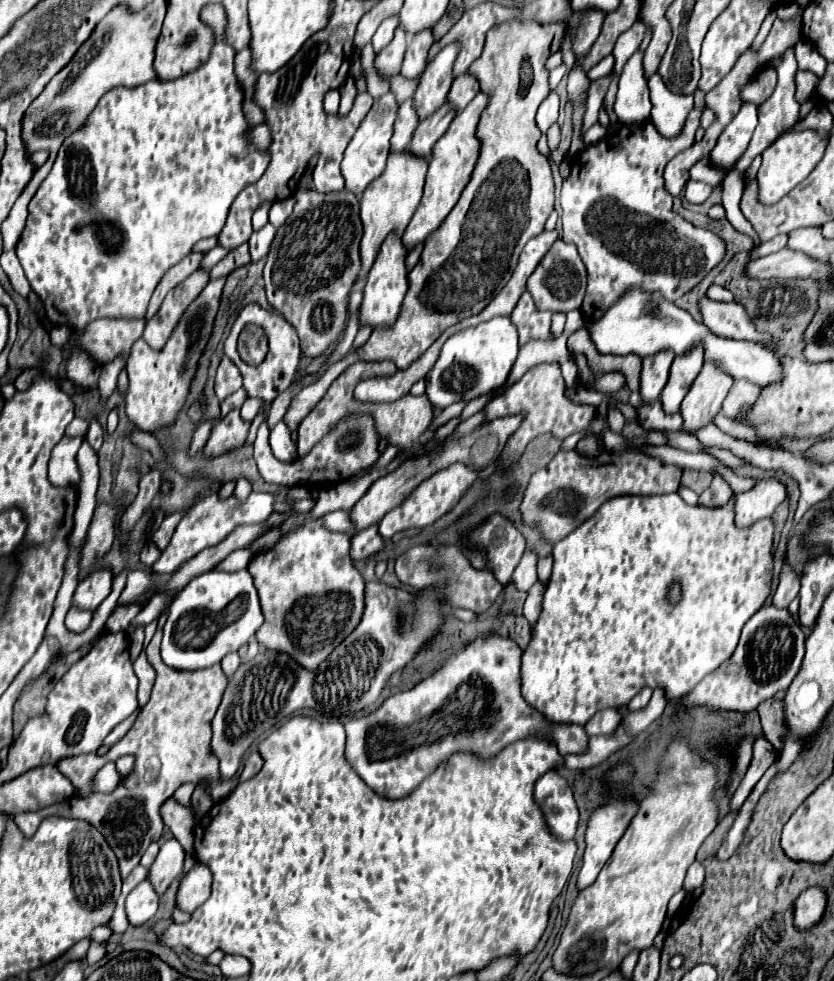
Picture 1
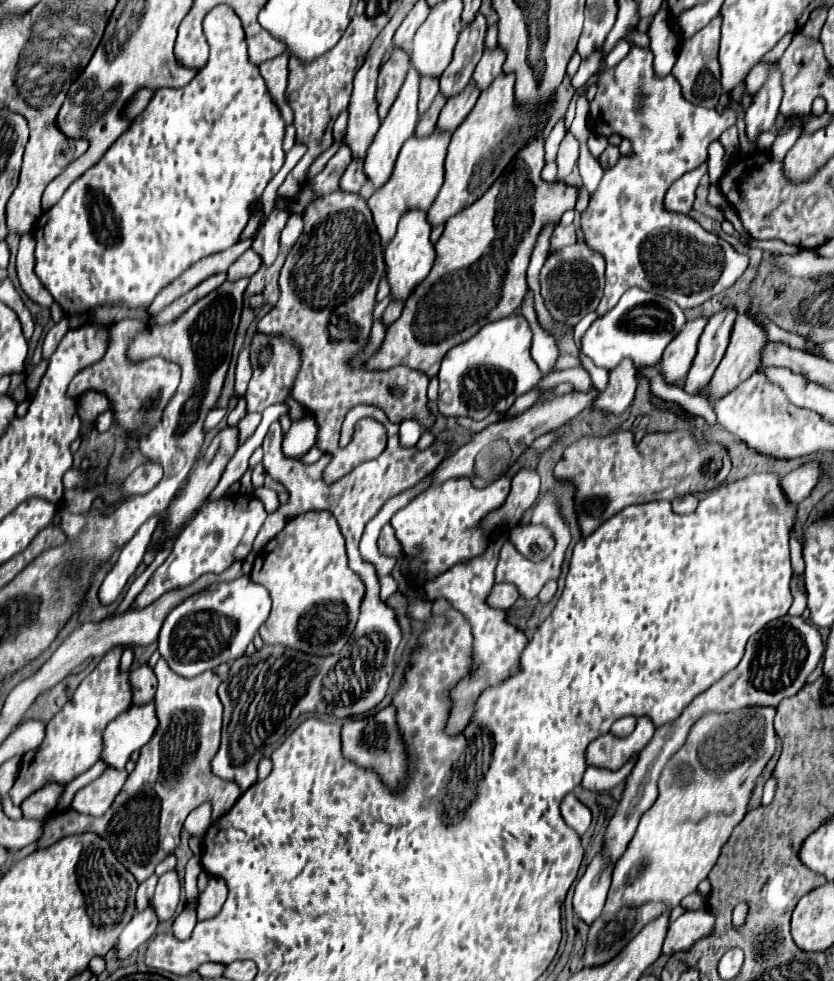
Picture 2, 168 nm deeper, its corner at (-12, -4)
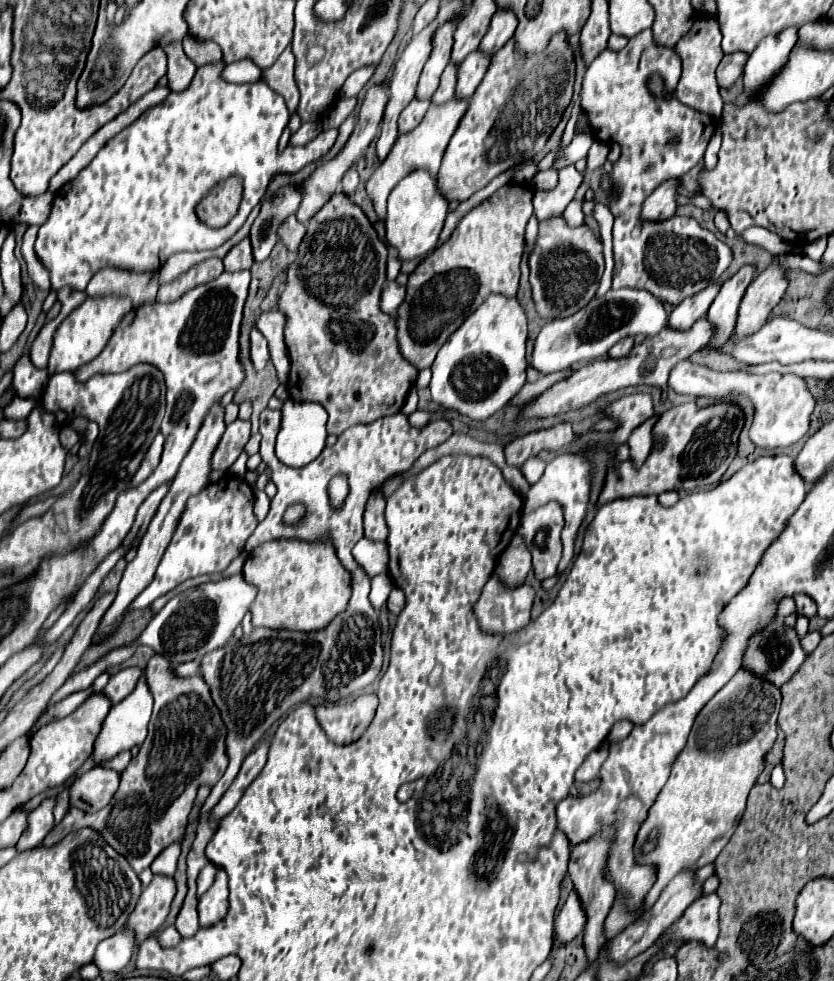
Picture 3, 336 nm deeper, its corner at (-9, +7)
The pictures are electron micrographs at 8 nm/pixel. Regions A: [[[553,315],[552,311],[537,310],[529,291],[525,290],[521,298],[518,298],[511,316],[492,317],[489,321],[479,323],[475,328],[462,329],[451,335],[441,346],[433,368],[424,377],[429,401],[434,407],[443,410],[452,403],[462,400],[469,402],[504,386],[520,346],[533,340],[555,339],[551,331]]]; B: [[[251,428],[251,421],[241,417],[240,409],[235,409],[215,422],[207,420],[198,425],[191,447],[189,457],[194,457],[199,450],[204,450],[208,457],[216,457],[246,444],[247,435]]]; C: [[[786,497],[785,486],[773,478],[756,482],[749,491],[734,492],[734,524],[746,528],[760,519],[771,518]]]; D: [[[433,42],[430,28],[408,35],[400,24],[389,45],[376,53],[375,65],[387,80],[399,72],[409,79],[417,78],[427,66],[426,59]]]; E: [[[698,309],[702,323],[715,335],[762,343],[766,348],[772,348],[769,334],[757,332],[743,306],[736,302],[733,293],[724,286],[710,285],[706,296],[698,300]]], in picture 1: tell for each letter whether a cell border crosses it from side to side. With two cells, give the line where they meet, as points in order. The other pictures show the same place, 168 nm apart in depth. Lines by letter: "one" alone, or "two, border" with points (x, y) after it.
A: two, border (510, 316), (510, 320), (517, 332), (517, 344), (519, 346)
B: two, border (216, 422), (211, 428), (203, 449)
C: one
D: two, border (409, 35), (404, 53), (400, 71)
E: two, border (705, 296), (715, 300), (732, 300), (735, 302)

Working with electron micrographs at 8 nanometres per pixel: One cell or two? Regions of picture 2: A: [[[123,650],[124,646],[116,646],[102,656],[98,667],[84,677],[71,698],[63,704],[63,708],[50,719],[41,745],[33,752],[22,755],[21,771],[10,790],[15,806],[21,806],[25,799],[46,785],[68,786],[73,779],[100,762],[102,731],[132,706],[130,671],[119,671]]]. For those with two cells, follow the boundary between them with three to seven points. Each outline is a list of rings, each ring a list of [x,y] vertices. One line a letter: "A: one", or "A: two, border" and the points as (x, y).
A: one

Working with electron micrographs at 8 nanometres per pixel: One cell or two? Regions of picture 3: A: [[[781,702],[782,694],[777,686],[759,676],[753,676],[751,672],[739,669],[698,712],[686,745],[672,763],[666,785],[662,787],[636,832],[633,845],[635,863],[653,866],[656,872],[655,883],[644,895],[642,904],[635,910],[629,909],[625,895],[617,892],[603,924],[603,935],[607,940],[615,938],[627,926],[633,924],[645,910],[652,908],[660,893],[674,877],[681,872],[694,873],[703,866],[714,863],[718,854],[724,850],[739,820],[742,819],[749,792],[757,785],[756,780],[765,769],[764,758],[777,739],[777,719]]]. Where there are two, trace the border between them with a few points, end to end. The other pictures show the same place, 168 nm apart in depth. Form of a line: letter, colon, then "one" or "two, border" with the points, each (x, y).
A: one

